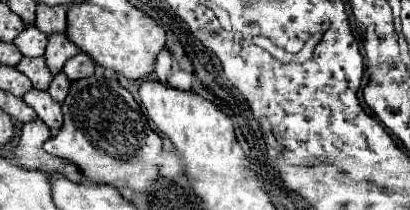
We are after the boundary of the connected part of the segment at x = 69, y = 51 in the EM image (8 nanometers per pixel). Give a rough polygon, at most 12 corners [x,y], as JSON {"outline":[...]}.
{"outline":[[50,34],[46,62],[52,74],[78,52],[66,34]]}

